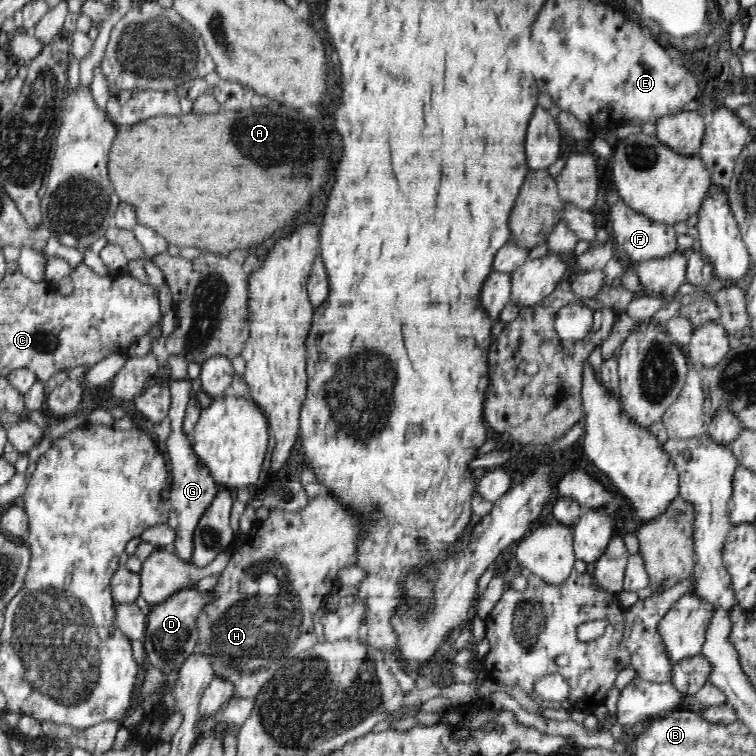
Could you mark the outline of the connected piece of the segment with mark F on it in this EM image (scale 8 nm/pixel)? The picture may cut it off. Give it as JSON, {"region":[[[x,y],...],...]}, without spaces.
{"region":[[[611,190],[606,196],[606,202],[610,209],[611,227],[614,230],[619,253],[626,261],[649,261],[654,258],[666,258],[672,256],[678,250],[677,234],[673,226],[663,222],[654,222],[642,214],[631,212],[617,193]]]}

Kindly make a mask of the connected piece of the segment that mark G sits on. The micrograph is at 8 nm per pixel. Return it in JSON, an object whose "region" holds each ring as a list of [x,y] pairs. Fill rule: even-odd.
{"region":[[[186,376],[177,381],[170,381],[169,391],[171,394],[171,403],[169,406],[169,418],[171,424],[171,433],[166,441],[168,456],[170,456],[170,474],[172,474],[172,484],[169,486],[169,505],[170,513],[167,519],[167,526],[175,533],[174,546],[175,557],[184,564],[190,564],[193,561],[194,534],[198,524],[217,499],[217,495],[222,490],[211,475],[209,468],[203,465],[198,455],[192,448],[192,439],[182,431],[182,422],[184,422],[184,412],[188,408],[188,400],[192,388],[192,379]]]}

